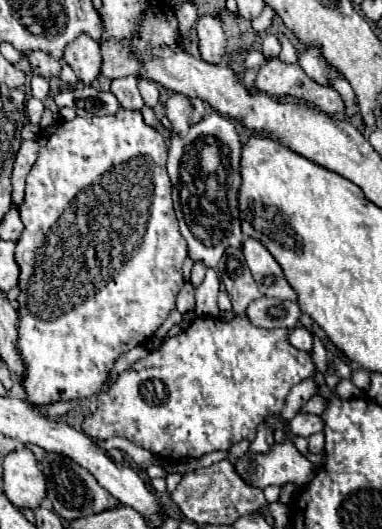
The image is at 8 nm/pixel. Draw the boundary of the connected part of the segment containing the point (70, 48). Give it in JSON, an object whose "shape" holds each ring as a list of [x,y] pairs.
{"shape":[[[81,33],[75,41],[71,41],[65,47],[63,61],[73,67],[73,71],[83,83],[91,83],[99,75],[99,69],[101,69],[99,43],[87,33]]]}

